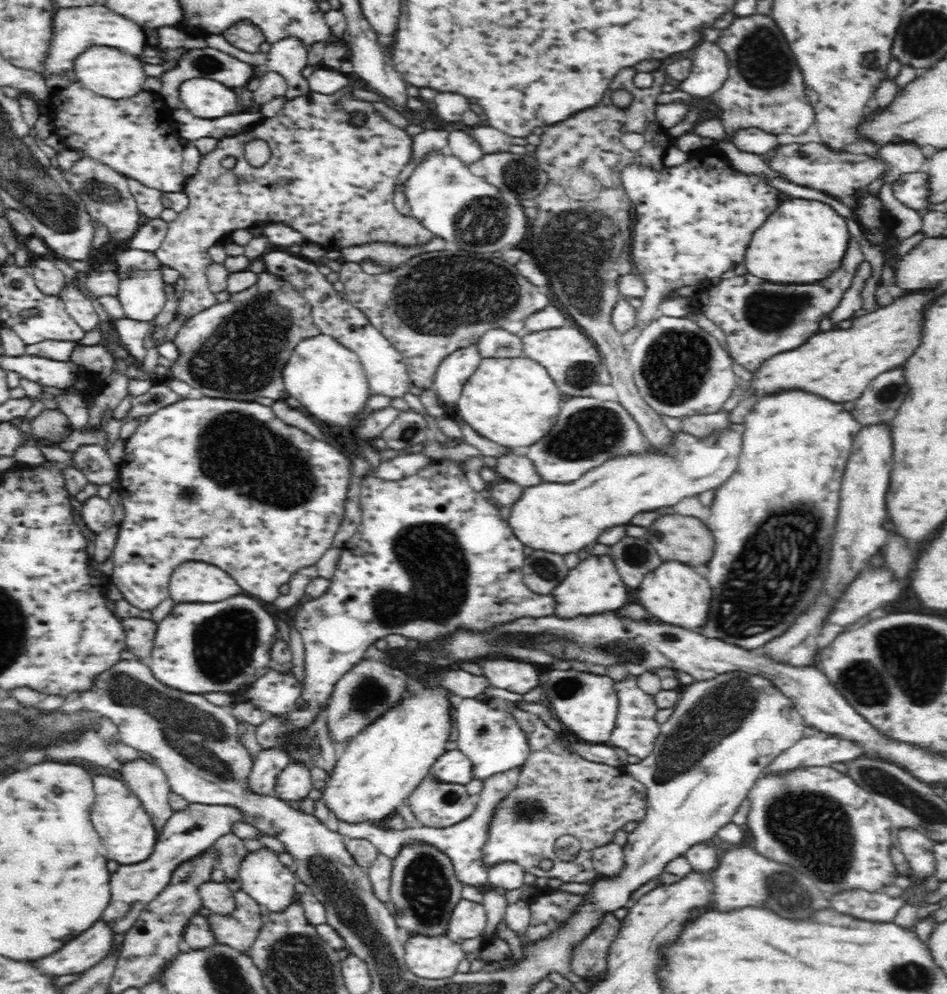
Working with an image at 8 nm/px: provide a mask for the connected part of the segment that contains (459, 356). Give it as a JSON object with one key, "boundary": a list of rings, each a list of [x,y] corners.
{"boundary":[[[476,344],[455,350],[442,361],[435,378],[435,392],[445,407],[454,407],[458,402],[466,380],[476,372],[482,359]]]}

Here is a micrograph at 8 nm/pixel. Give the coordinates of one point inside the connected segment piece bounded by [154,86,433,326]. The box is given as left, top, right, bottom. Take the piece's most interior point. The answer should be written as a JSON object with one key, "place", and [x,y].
{"place":[335,184]}

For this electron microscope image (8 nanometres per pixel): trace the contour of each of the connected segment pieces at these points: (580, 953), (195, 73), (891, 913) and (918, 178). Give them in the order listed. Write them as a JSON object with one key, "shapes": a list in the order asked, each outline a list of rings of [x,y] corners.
{"shapes":[[[[608,916],[606,918],[606,924],[602,925],[593,936],[588,937],[581,948],[577,950],[577,953],[573,958],[573,971],[582,978],[587,978],[591,975],[601,973],[606,968],[606,950],[610,946],[610,942],[614,940],[614,936],[618,934],[618,926],[620,920],[615,916]]],[[[205,47],[202,49],[190,49],[189,53],[178,62],[179,65],[176,69],[168,71],[161,76],[162,88],[159,90],[159,96],[171,107],[171,109],[183,109],[184,105],[180,100],[178,88],[182,82],[193,77],[199,78],[218,78],[218,81],[226,84],[226,86],[232,86],[232,88],[238,86],[242,87],[246,82],[250,82],[256,74],[260,73],[260,70],[254,70],[254,66],[242,62],[239,59],[232,58],[224,52],[215,50],[214,48]]],[[[846,888],[830,896],[830,906],[844,914],[854,914],[856,918],[870,918],[872,922],[890,922],[902,908],[902,897],[892,897],[882,890],[874,891],[865,888]]],[[[923,172],[904,174],[892,183],[896,200],[914,210],[926,209],[926,181],[927,175]]]]}

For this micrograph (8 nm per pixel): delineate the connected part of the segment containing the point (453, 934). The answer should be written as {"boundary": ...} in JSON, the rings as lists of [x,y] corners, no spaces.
{"boundary":[[[462,899],[454,907],[449,924],[449,938],[453,941],[470,940],[484,934],[488,924],[483,903]]]}

